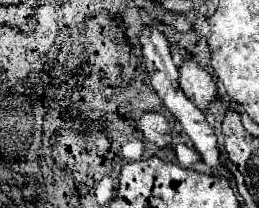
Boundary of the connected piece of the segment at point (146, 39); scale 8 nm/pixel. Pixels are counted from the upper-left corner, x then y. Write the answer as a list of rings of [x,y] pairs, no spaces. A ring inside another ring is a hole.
[[[144,29],[142,35],[140,35],[140,41],[142,41],[142,47],[144,47],[144,57],[146,57],[146,69],[150,73],[150,79],[152,79],[152,87],[156,89],[158,97],[164,101],[164,105],[168,107],[168,111],[180,121],[180,125],[184,127],[184,131],[188,133],[188,137],[192,139],[196,151],[202,155],[204,163],[218,171],[222,167],[222,153],[218,149],[218,139],[216,139],[216,133],[214,129],[208,125],[206,121],[206,115],[182,93],[180,85],[178,85],[178,69],[172,61],[172,55],[170,55],[170,49],[168,49],[168,41],[166,37],[160,33],[160,31],[152,31],[152,29]]]

